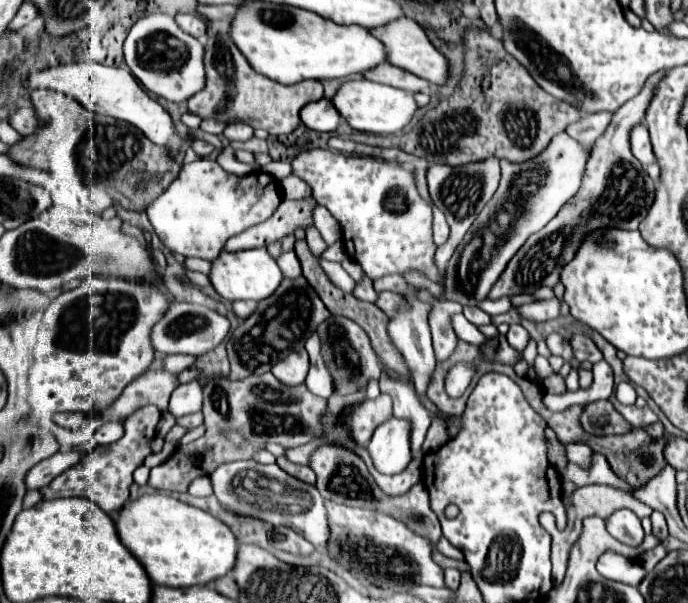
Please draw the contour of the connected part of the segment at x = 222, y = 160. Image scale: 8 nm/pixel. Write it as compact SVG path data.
M229 145L220 153L217 162L225 171L238 175L239 177L253 172L256 168L255 165L249 166L245 163L240 163L234 155L234 149Z

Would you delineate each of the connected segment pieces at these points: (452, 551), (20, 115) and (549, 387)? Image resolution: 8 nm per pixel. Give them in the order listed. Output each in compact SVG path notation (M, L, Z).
M444 537L438 541L436 549L440 551L442 555L450 557L450 559L456 559L456 561L464 561L464 555L462 555L462 551L460 551L460 549L456 549L456 547L451 545L449 541L444 539Z
M30 105L18 107L18 109L14 109L14 111L10 113L8 123L10 123L20 135L34 133L34 127L36 127L36 113L32 111Z
M550 375L548 379L542 381L542 385L546 387L546 393L564 393L566 391L564 379L560 375Z

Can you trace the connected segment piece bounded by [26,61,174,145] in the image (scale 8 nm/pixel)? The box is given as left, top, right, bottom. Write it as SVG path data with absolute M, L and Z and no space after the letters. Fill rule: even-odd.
M94 61L56 65L56 67L48 67L48 69L26 75L26 87L60 91L80 101L86 109L90 109L96 115L108 115L108 117L116 117L120 121L136 125L150 141L158 145L168 145L168 137L174 133L170 115L162 109L162 105L158 105L152 97L148 97L148 93L140 87L136 77L128 69L106 67Z

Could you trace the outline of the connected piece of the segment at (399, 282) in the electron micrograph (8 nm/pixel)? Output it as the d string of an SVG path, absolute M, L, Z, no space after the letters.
M392 275L392 277L382 277L380 281L374 281L374 289L388 289L388 291L396 291L396 293L404 293L408 297L406 305L400 307L400 313L396 317L392 317L390 325L388 325L388 333L394 341L394 345L402 351L410 371L412 371L412 381L414 387L420 395L426 395L426 387L430 381L430 375L434 371L434 351L432 351L432 339L430 339L430 327L428 327L428 305L424 305L422 301L416 299L416 287L412 287L410 283L406 283L404 277Z

